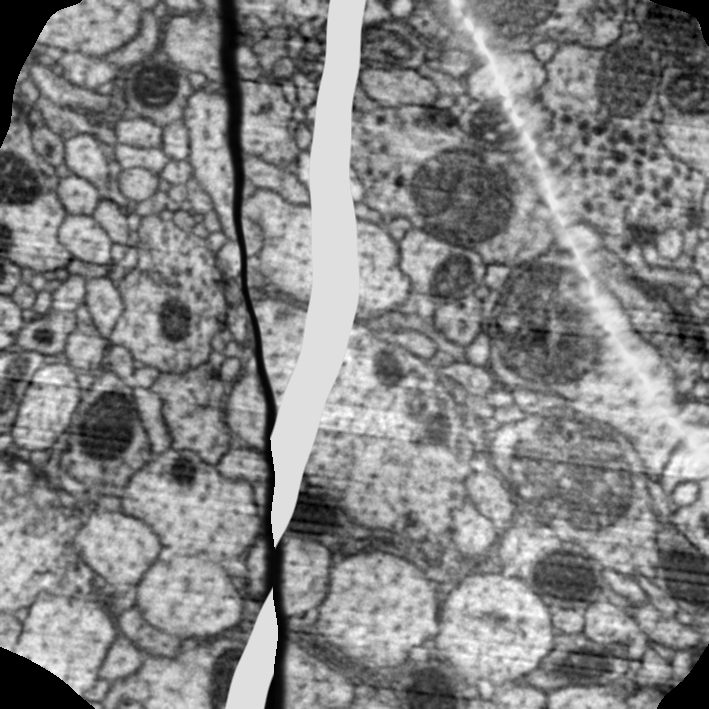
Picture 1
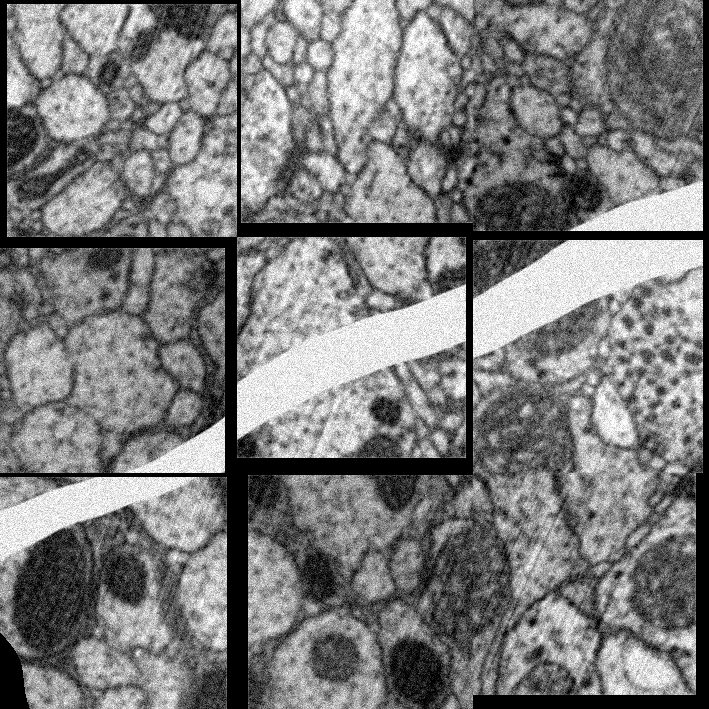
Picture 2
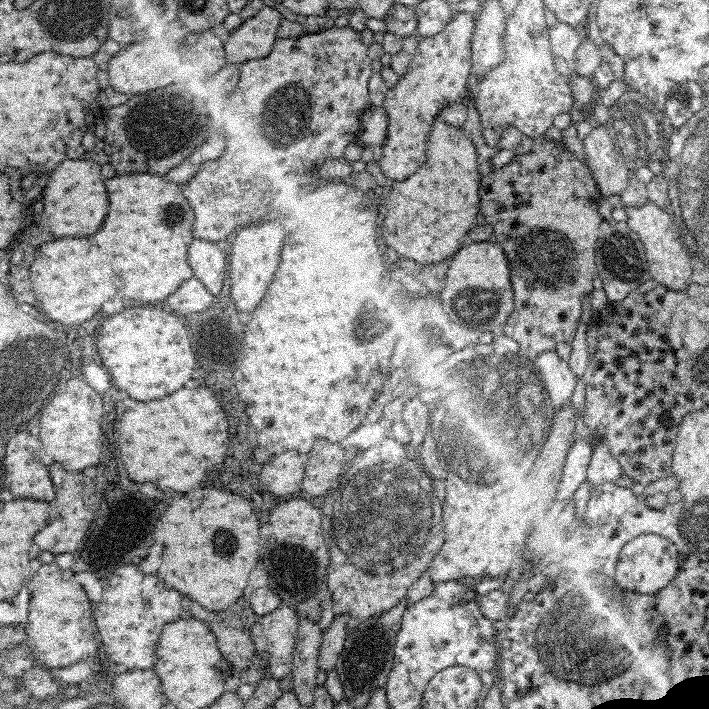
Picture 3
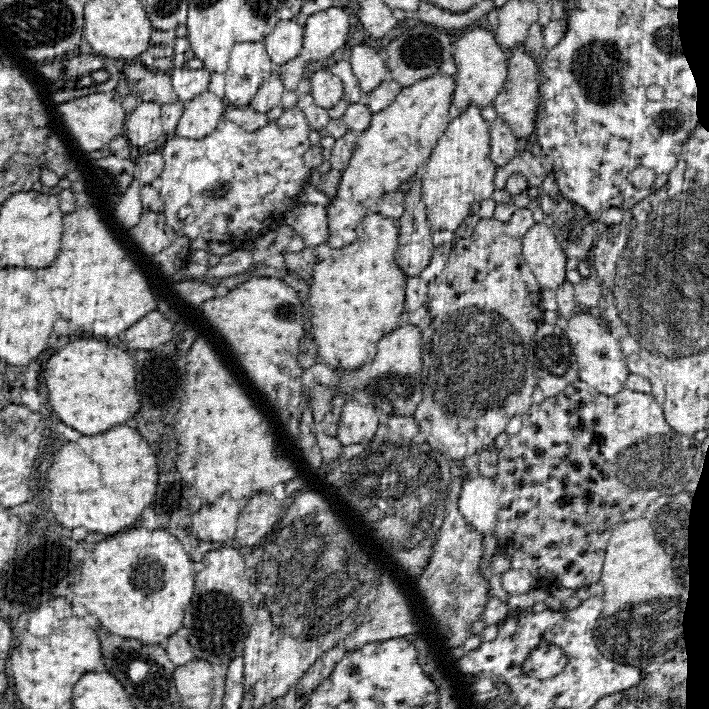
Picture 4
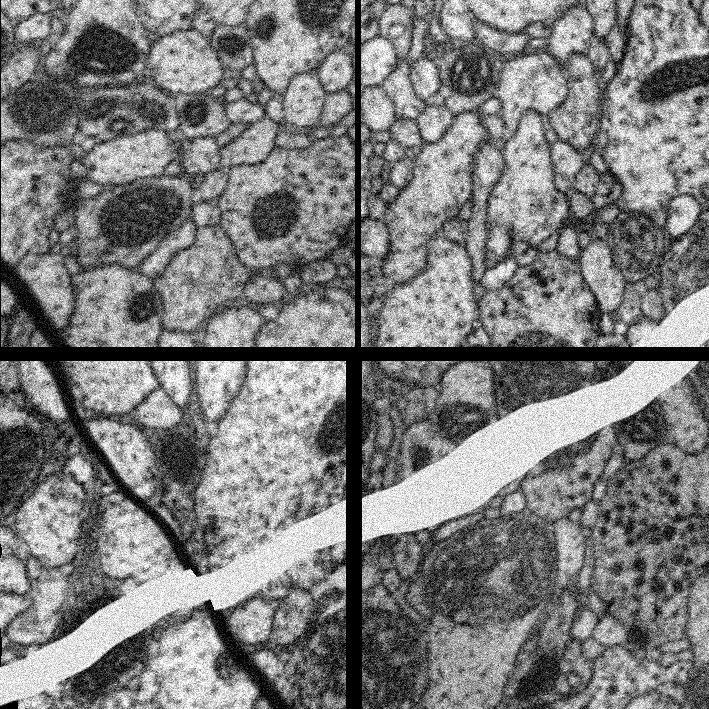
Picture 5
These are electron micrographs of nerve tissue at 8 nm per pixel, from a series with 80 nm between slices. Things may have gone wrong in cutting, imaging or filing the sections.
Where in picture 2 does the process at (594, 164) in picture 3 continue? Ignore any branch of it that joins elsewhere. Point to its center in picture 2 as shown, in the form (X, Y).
(535, 111)

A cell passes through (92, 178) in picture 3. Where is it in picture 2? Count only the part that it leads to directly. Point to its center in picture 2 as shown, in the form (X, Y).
(40, 369)

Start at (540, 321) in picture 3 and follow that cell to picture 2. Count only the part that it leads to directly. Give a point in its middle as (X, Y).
(524, 249)

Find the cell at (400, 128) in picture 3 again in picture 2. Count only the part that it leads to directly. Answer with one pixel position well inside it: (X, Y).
(359, 84)

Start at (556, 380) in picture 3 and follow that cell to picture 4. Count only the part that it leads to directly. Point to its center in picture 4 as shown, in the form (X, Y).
(479, 497)

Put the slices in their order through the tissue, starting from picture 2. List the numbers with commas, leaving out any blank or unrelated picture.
2, 4, 1, 5, 3

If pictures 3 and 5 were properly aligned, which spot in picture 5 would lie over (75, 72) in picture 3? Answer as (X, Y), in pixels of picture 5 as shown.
(47, 165)

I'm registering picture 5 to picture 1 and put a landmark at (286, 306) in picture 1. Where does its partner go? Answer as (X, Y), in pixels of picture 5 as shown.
(369, 326)

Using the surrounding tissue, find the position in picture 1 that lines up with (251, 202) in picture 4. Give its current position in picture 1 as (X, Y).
(197, 291)

